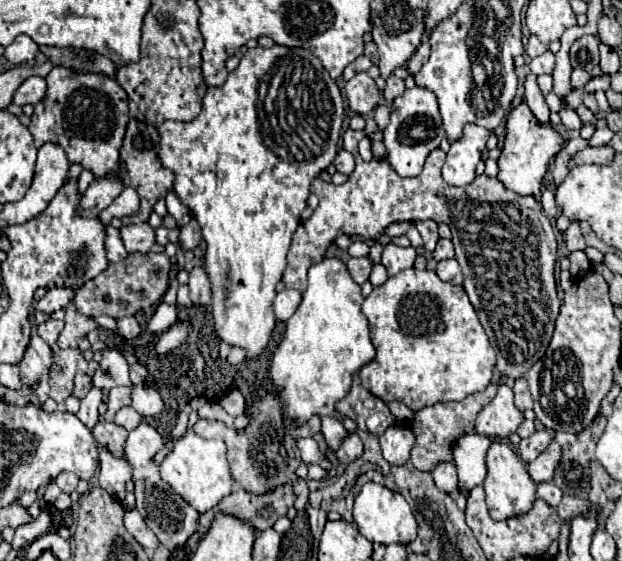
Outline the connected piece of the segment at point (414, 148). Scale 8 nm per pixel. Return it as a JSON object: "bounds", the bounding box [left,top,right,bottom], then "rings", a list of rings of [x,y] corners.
{"bounds":[384,87,446,177],"rings":[[[424,87],[406,89],[400,97],[394,99],[392,109],[390,109],[390,125],[384,129],[384,145],[388,151],[390,165],[400,177],[416,177],[422,171],[422,165],[428,153],[440,147],[440,141],[444,139],[444,135],[446,133],[442,127],[442,117],[438,111],[436,95]]]}

